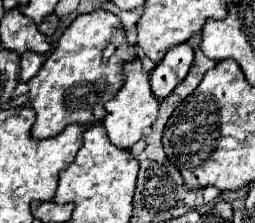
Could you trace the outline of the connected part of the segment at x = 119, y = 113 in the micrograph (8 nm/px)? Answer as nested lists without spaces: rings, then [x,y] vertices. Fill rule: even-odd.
[[[139,59],[135,63],[125,65],[125,83],[119,89],[119,93],[111,101],[107,101],[105,109],[107,109],[107,117],[103,119],[103,127],[111,143],[121,149],[129,149],[131,145],[135,145],[145,135],[145,129],[155,123],[157,113],[159,113],[159,101],[151,93],[149,73],[141,67]]]

